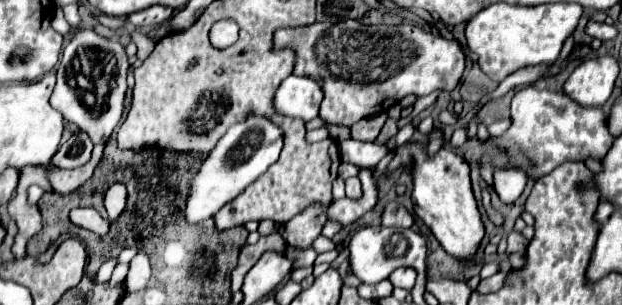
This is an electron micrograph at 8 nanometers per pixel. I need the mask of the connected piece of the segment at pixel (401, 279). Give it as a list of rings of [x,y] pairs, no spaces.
[[[399,267],[397,271],[393,271],[391,273],[391,277],[389,277],[389,281],[393,283],[393,287],[401,287],[401,289],[411,289],[413,285],[415,285],[415,269],[411,269],[411,267]]]

